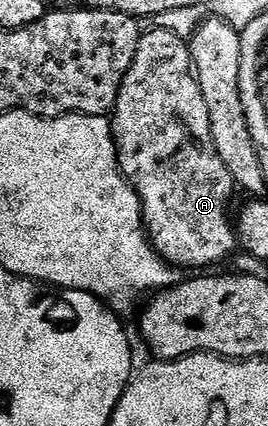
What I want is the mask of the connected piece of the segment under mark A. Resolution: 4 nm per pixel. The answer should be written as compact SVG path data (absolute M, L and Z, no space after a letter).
M147 29L138 42L136 48L136 60L132 60L132 68L124 76L120 84L118 99L112 111L112 129L114 132L114 143L118 149L118 167L122 169L122 175L126 181L134 187L138 193L138 199L142 202L142 218L145 222L146 232L150 243L157 251L163 261L183 271L202 272L205 266L214 266L222 262L235 249L239 249L240 243L236 233L235 223L232 221L232 210L230 214L230 201L234 198L236 187L232 172L224 168L224 160L220 160L220 152L216 152L216 144L212 140L212 124L208 121L208 104L204 104L204 92L200 92L198 77L194 74L194 61L190 55L190 47L187 39L181 38L171 30Z

